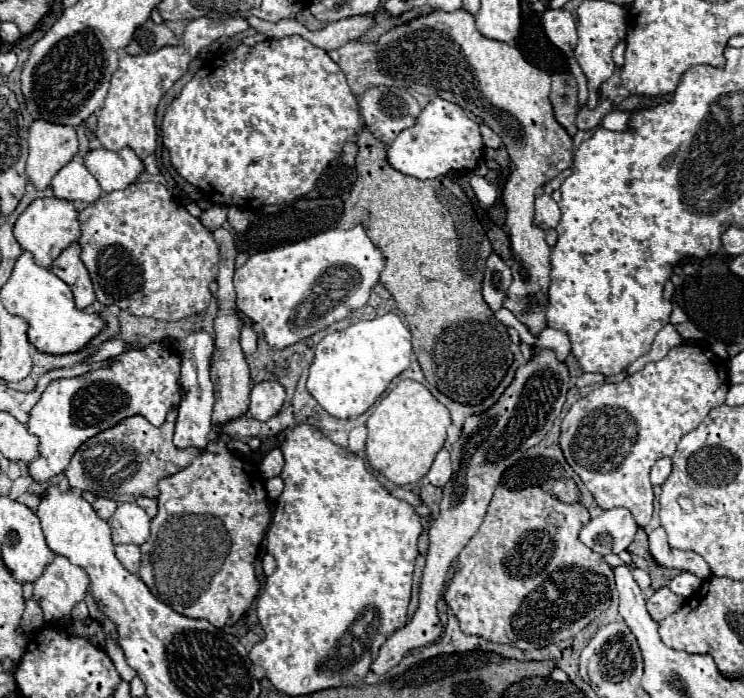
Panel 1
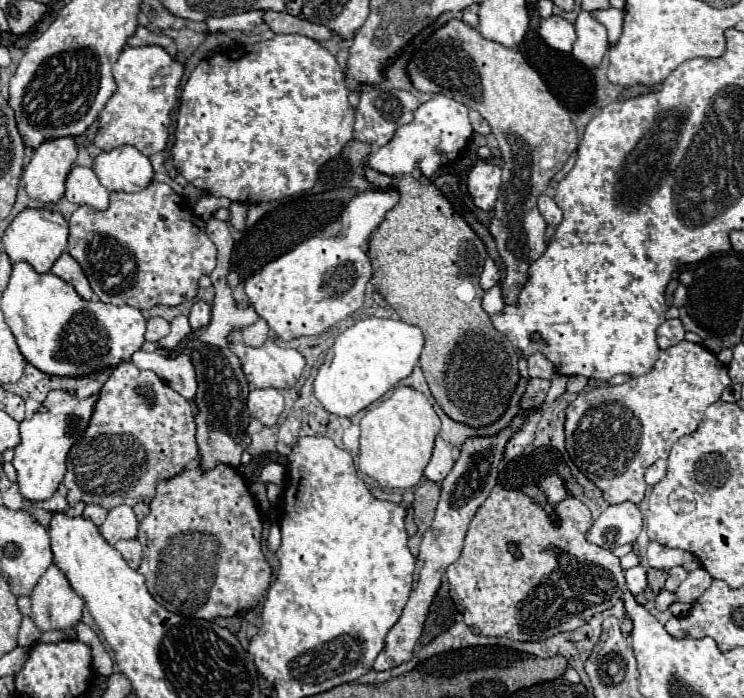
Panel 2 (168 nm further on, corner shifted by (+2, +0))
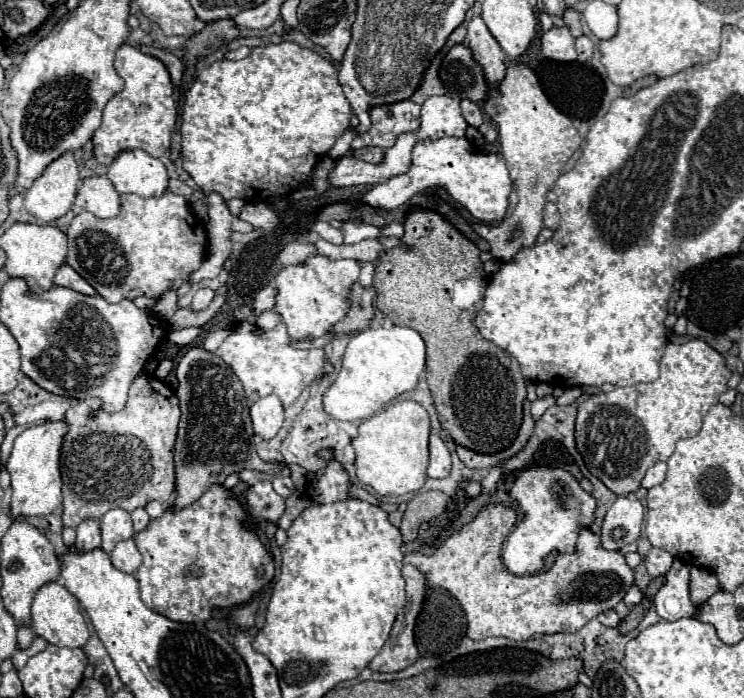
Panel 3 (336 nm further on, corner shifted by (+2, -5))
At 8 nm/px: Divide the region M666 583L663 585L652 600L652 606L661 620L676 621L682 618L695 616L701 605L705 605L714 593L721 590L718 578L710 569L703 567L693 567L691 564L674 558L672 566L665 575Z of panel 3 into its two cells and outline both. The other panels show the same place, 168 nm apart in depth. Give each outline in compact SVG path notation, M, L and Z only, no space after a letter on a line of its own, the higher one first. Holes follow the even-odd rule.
M674 558L665 575L666 583L652 600L652 606L661 620L676 621L697 614L689 595L691 564Z
M691 566L689 595L696 608L701 608L701 605L705 605L720 590L720 582L710 569Z

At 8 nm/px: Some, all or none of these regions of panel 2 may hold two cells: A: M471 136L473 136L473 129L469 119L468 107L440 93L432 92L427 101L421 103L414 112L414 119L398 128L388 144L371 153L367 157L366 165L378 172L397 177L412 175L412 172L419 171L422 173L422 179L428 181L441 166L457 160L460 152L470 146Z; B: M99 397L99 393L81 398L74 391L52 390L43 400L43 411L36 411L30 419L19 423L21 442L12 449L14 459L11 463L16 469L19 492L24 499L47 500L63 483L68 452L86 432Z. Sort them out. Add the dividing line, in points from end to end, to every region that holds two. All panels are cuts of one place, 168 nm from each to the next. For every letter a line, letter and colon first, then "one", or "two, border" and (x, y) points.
A: one
B: one

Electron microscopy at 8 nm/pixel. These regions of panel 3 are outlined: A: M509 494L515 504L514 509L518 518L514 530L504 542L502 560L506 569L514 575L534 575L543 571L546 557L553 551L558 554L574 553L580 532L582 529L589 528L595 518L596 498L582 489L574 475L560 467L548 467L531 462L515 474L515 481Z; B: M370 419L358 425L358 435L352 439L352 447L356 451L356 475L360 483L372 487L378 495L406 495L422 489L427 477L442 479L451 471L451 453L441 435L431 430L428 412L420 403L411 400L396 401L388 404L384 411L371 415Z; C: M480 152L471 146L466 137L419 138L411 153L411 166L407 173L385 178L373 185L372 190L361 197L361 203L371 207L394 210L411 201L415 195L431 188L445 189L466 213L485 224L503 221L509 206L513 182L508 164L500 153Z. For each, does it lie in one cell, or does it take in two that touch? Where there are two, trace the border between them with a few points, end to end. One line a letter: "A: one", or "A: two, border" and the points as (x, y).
A: one
B: two, border (432, 431), (428, 436), (427, 474)
C: one

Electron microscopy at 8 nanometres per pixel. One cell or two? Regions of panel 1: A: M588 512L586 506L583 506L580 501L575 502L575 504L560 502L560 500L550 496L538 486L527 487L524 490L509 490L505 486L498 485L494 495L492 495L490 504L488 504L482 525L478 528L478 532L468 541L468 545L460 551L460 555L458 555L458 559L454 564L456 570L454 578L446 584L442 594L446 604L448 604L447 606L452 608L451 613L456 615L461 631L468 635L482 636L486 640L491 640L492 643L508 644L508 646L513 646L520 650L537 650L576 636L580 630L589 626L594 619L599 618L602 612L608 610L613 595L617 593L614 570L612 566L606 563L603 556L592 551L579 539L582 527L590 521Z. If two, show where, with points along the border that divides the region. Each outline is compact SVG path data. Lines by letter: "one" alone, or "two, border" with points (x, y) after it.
A: one

